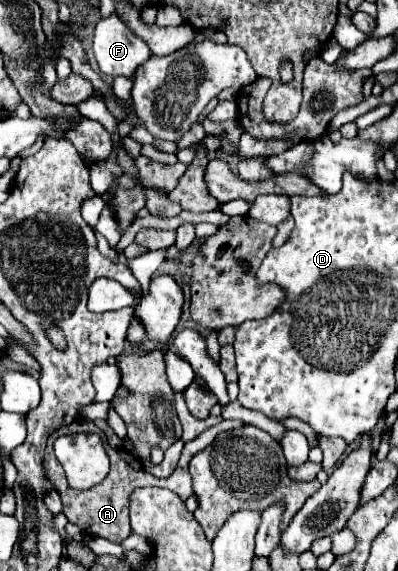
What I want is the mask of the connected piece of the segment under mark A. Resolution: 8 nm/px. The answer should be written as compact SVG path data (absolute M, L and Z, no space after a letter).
M223 420L221 424L217 424L217 426L213 426L213 428L207 428L207 430L201 432L195 440L191 440L191 442L185 444L185 452L181 452L181 460L179 460L179 464L177 464L177 470L175 470L169 478L155 478L155 476L151 476L151 474L147 474L147 472L143 470L141 462L139 462L133 454L127 452L127 458L125 458L123 450L110 447L105 434L92 422L92 430L89 430L89 433L97 433L102 439L111 461L110 470L109 474L107 474L107 478L105 478L101 484L93 486L91 490L79 492L79 490L71 490L71 488L67 486L65 472L63 472L63 468L59 466L59 462L57 462L57 458L55 458L55 454L53 454L53 442L55 442L61 434L75 433L74 421L70 425L62 426L49 436L47 440L47 450L45 450L45 470L47 470L47 476L49 476L49 480L53 482L55 490L61 494L63 508L65 508L65 516L69 518L69 522L71 522L71 524L77 524L77 526L79 526L83 532L87 532L87 534L93 534L93 536L99 536L99 538L105 538L105 540L111 540L111 542L117 542L117 544L119 544L119 542L123 542L123 540L131 534L131 530L129 530L129 504L127 504L127 502L129 502L129 492L131 492L133 488L137 488L137 486L159 486L159 488L169 488L169 490L173 490L175 494L179 494L179 498L185 502L185 500L193 494L191 476L189 476L189 470L187 470L189 460L191 460L199 450L203 450L205 446L209 446L209 444L215 440L215 436L217 436L219 432L223 432L223 430L235 430L235 428L239 428L239 426L245 426L245 422L241 422L241 420Z

